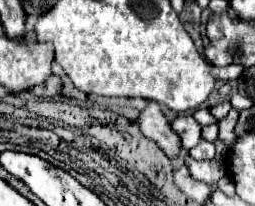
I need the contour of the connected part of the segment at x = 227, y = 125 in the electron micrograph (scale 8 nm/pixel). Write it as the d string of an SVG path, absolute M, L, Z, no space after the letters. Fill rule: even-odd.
M231 108L231 110L229 110L229 116L225 116L225 120L219 122L219 138L225 140L227 146L233 144L233 136L235 136L235 134L233 134L233 126L235 126L237 118L239 118L239 112Z

